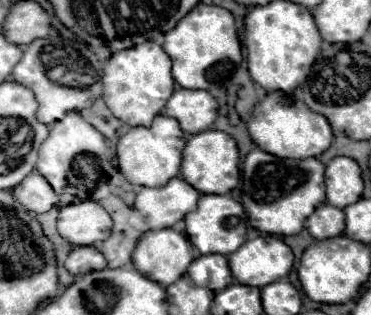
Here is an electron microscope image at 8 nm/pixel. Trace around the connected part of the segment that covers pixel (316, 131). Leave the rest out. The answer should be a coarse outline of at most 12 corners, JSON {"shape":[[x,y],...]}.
{"shape":[[269,92],[247,130],[257,148],[305,160],[333,142],[327,118]]}

